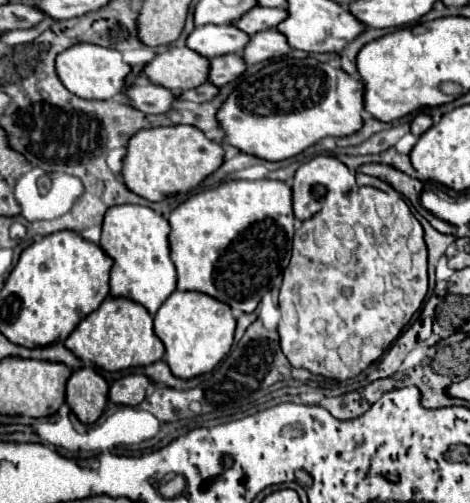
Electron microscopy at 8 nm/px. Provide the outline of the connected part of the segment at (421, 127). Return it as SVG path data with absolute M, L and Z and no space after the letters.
M421 113L421 115L417 115L417 117L413 119L413 123L411 123L411 133L421 135L421 133L425 133L431 125L433 125L433 117L427 115L427 113Z

